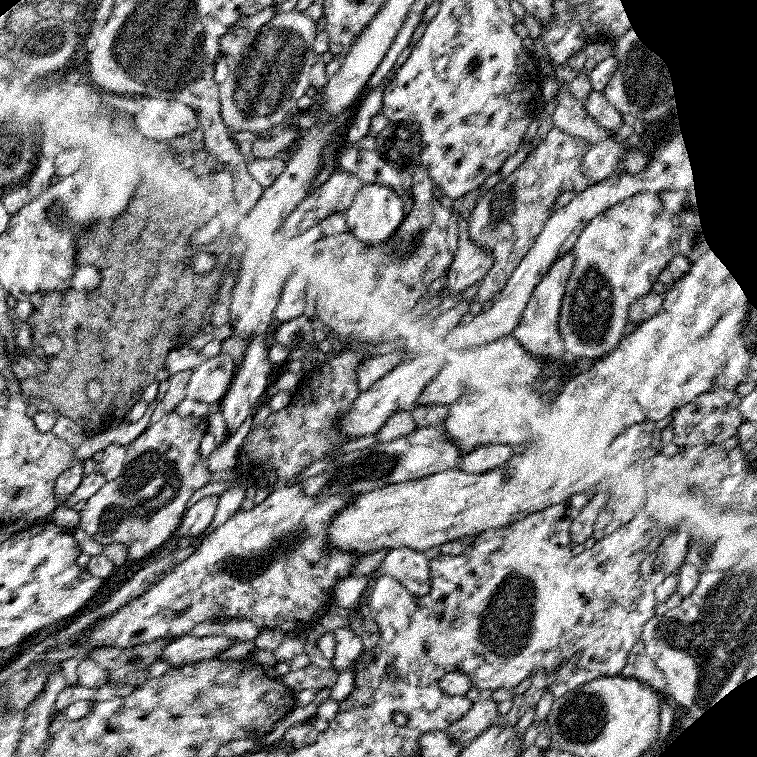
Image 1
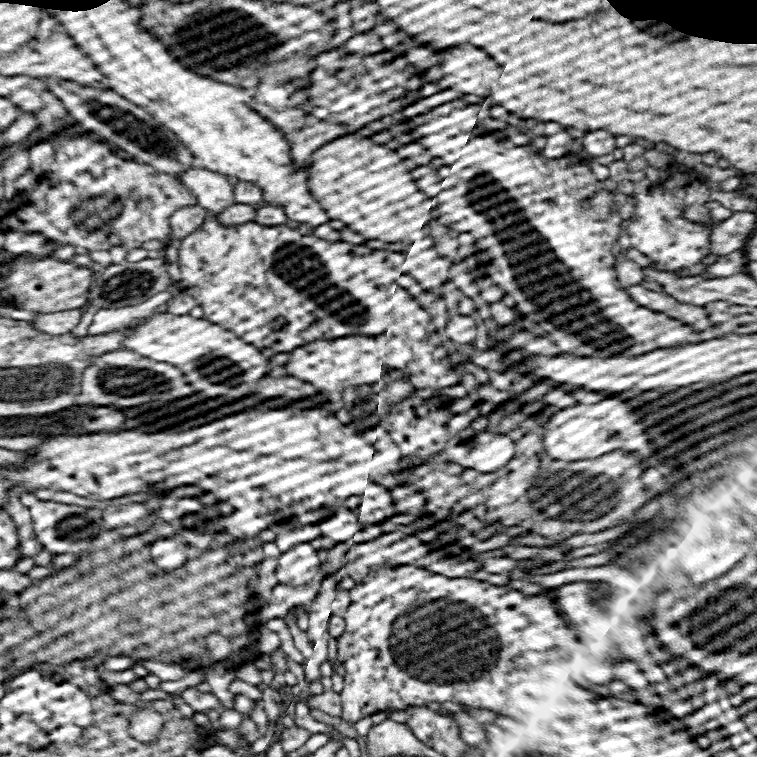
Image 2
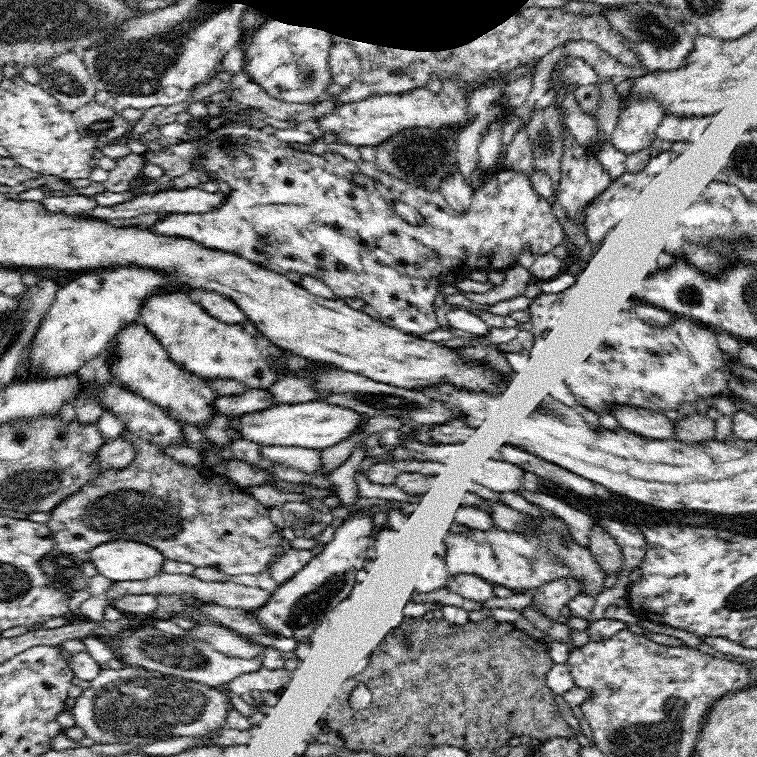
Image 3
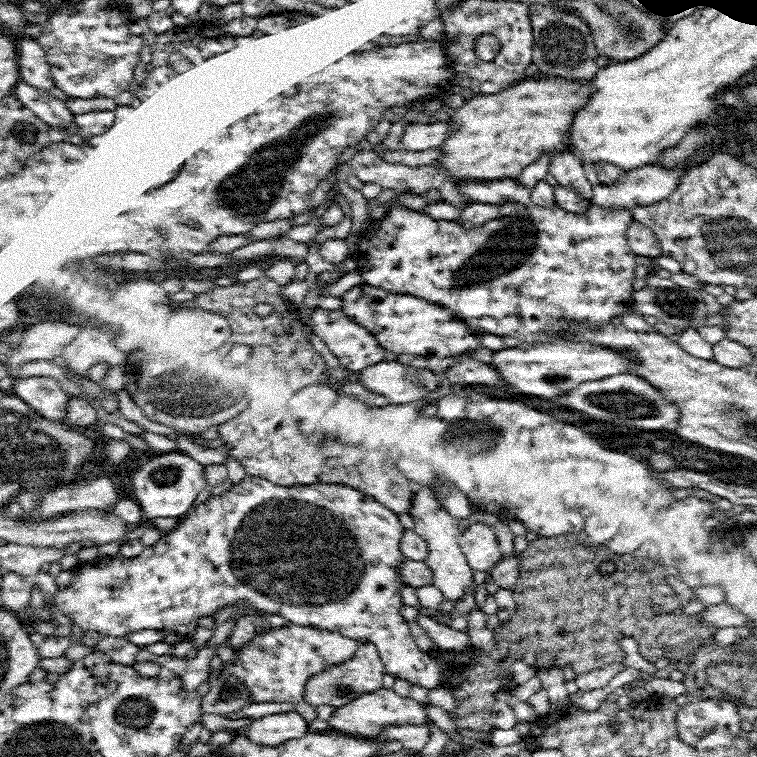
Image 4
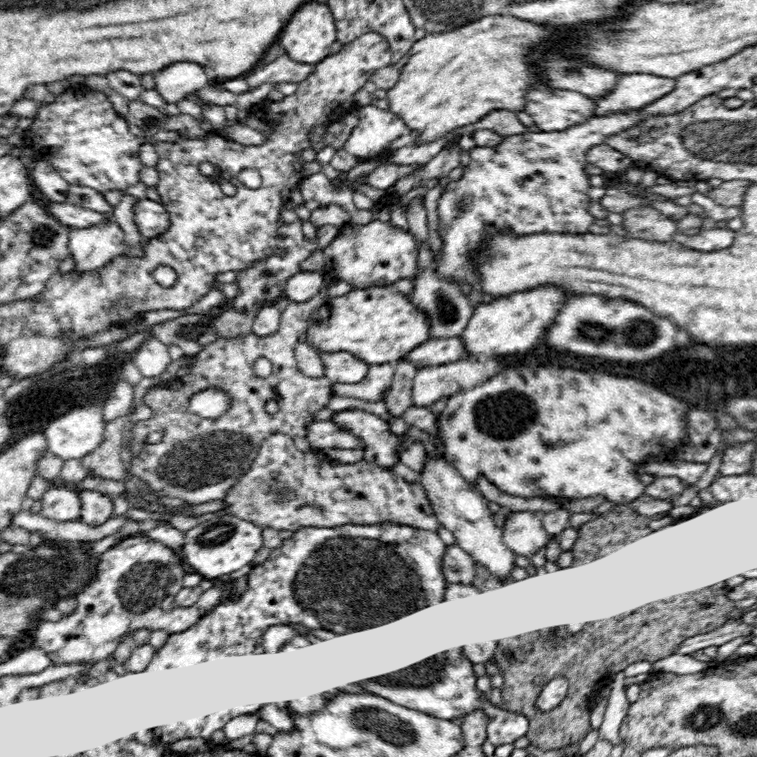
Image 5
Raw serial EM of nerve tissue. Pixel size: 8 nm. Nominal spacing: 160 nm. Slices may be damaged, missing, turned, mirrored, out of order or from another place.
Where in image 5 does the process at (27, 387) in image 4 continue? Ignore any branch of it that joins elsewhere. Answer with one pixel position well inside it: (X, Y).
(64, 504)

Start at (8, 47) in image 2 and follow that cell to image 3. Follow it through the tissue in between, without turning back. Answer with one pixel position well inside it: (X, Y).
(730, 0)

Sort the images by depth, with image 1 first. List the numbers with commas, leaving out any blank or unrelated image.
1, 3, 5, 4, 2

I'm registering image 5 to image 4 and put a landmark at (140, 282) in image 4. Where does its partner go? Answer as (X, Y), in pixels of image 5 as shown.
(152, 359)

